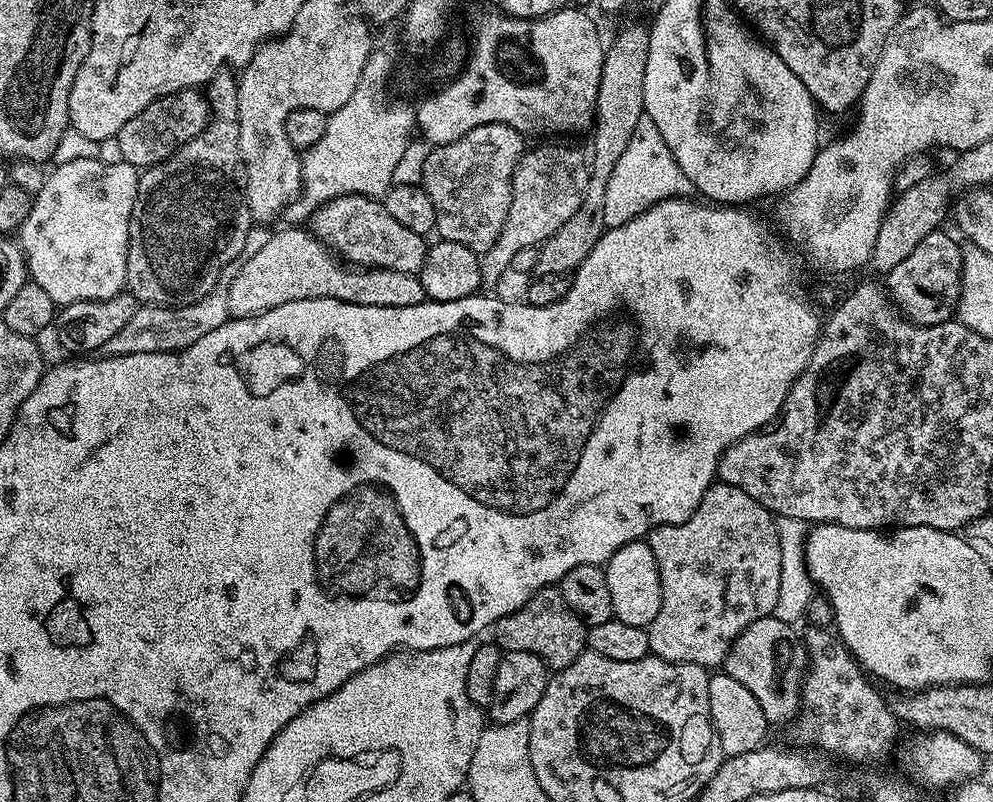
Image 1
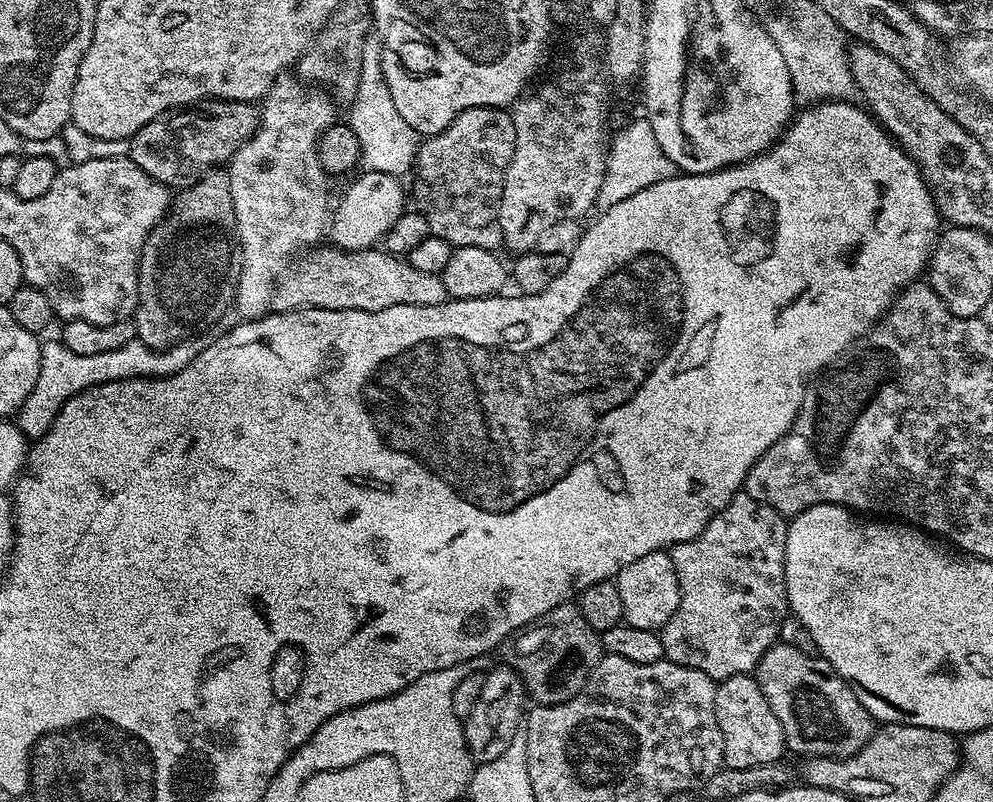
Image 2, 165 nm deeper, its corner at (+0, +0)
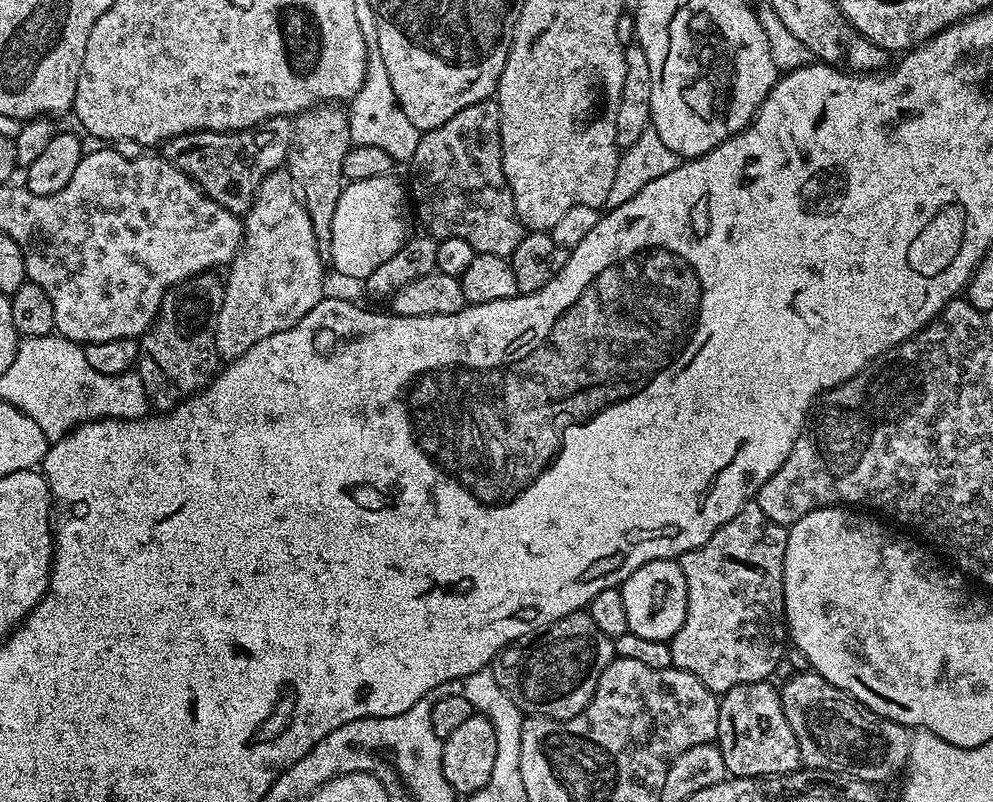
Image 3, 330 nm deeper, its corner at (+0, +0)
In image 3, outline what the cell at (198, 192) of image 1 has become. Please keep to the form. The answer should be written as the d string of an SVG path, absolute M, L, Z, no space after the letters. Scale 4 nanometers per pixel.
M201 274L192 276L182 284L175 284L162 298L160 314L150 325L147 332L139 337L140 358L138 374L144 383L148 395L148 403L157 413L171 412L183 400L189 400L204 388L218 371L216 354L216 327L218 314L224 301L224 284L216 274Z

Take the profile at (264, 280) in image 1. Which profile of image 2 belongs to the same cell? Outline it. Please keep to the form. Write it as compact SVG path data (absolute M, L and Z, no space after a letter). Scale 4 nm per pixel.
M316 246L305 251L295 261L296 268L294 264L280 277L272 293L271 307L275 311L325 308L377 312L390 306L438 306L449 299L440 275L415 269L403 256L393 256L379 247L363 248L357 252L347 252L345 248L335 246L324 247Z

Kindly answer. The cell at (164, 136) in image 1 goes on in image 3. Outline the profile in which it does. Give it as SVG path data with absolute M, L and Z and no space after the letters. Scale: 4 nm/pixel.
M275 116L240 132L187 132L175 136L164 141L162 155L218 202L218 206L243 214L255 202L260 183L287 161L293 143L293 121L287 116Z

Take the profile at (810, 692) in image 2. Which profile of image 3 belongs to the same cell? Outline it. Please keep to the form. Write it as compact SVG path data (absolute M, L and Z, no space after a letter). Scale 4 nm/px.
M798 672L789 677L778 691L786 722L790 722L794 738L798 738L800 758L807 767L838 770L881 782L907 765L912 738L903 724L865 711L848 693L838 690L838 686L826 682L816 672Z

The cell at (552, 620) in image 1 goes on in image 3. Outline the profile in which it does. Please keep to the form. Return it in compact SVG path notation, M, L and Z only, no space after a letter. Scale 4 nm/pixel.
M581 610L554 622L535 638L519 646L503 648L492 661L490 670L498 686L502 686L506 694L510 694L510 698L521 712L528 716L545 716L551 720L569 720L582 714L582 710L586 710L586 706L594 698L598 678L602 678L606 666L610 666L612 659L614 659L614 641L606 634L602 634L598 626L594 626L594 618L590 618L587 611Z

